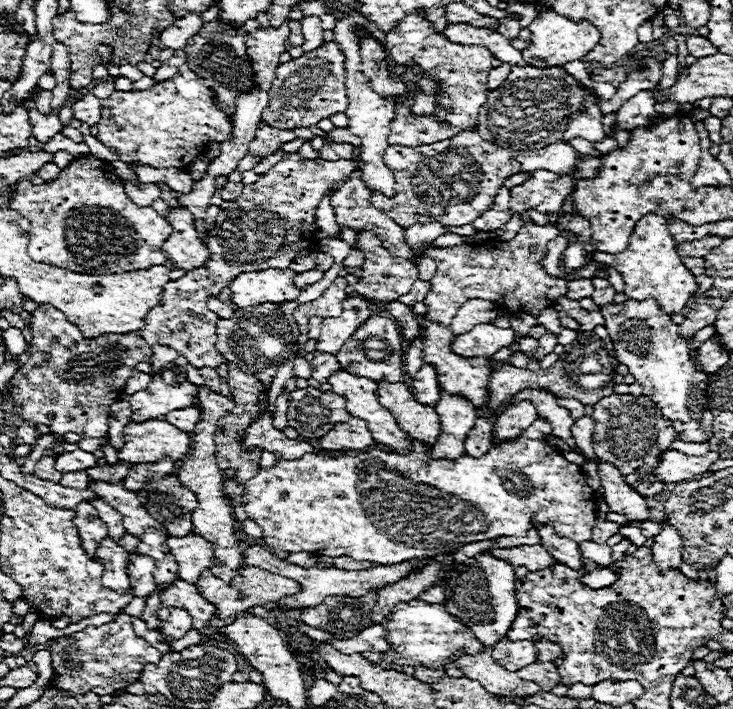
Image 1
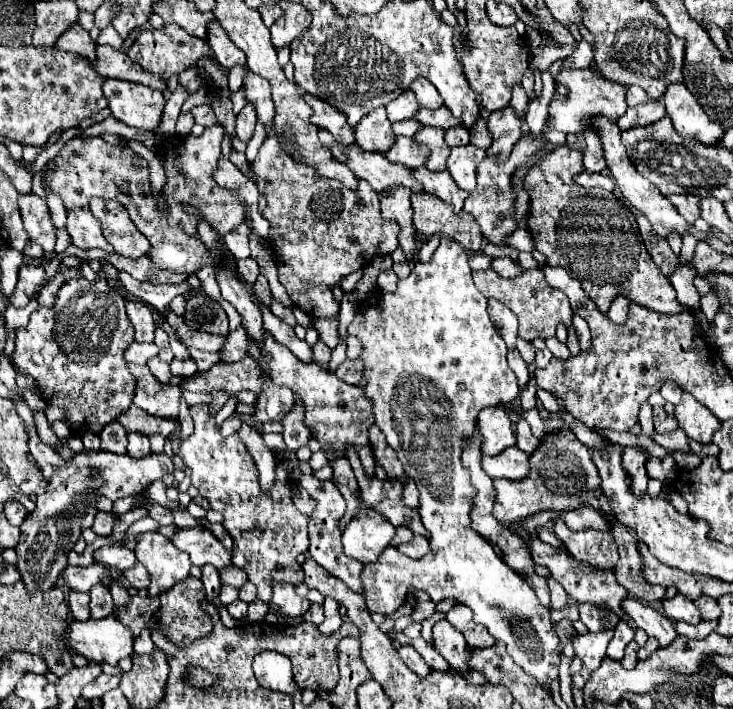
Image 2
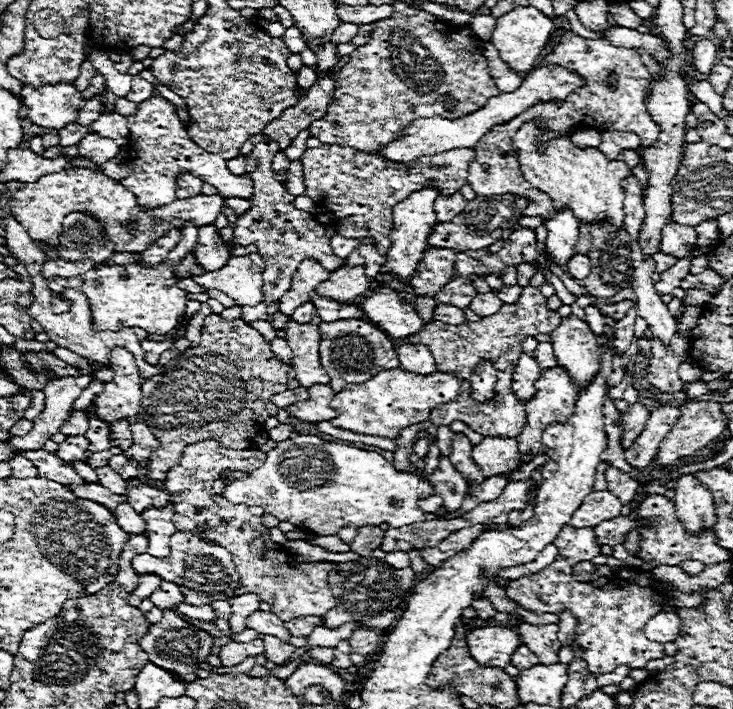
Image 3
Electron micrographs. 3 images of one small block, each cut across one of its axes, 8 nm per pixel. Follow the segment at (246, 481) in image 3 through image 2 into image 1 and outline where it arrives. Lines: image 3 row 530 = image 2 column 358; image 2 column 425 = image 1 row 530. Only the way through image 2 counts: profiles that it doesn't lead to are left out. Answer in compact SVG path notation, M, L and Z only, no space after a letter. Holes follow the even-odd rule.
M544 438L504 442L490 448L482 458L464 454L456 460L434 460L426 452L398 454L382 448L344 456L304 454L298 460L278 460L270 468L258 468L256 476L246 482L242 506L248 518L262 526L262 542L268 550L280 548L332 558L350 556L380 565L454 554L464 544L498 536L524 536L532 526L530 518L550 522L560 536L582 542L592 538L596 522L594 490L586 484L582 468L568 462Z

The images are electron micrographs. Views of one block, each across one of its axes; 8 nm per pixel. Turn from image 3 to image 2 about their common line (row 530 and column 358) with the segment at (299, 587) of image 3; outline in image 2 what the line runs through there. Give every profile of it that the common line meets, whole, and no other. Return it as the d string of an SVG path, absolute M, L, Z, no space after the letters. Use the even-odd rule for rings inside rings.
M276 136L262 142L258 156L252 162L252 172L256 176L256 180L252 182L258 186L260 194L266 200L262 216L270 222L270 234L266 236L266 242L270 244L278 264L278 280L286 288L290 300L312 320L334 318L338 314L338 304L334 300L332 288L338 286L340 280L350 272L366 268L376 256L392 254L398 248L398 224L388 222L380 216L378 194L366 180L360 180L358 190L352 192L338 180L318 178L310 166L298 164L288 154L284 154Z

